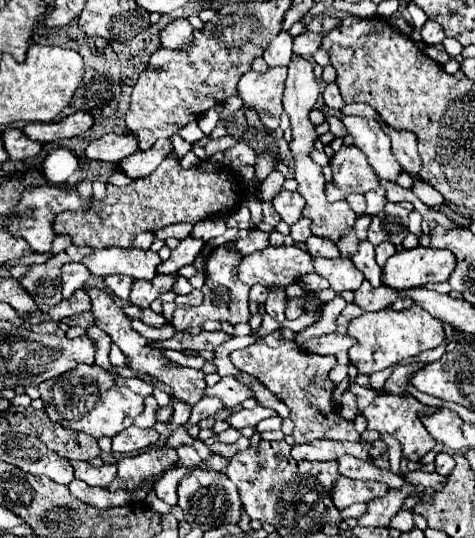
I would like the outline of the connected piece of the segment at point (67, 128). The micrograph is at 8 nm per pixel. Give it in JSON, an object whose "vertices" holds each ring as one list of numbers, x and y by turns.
{"vertices":[[75,112,75,114,71,114,71,116,67,116,67,118,59,120,59,122,51,122,51,124,27,124,23,128,23,132,31,140,47,144,47,142,59,142,59,140,81,136,93,124,95,124,95,118,93,118,91,112]]}

